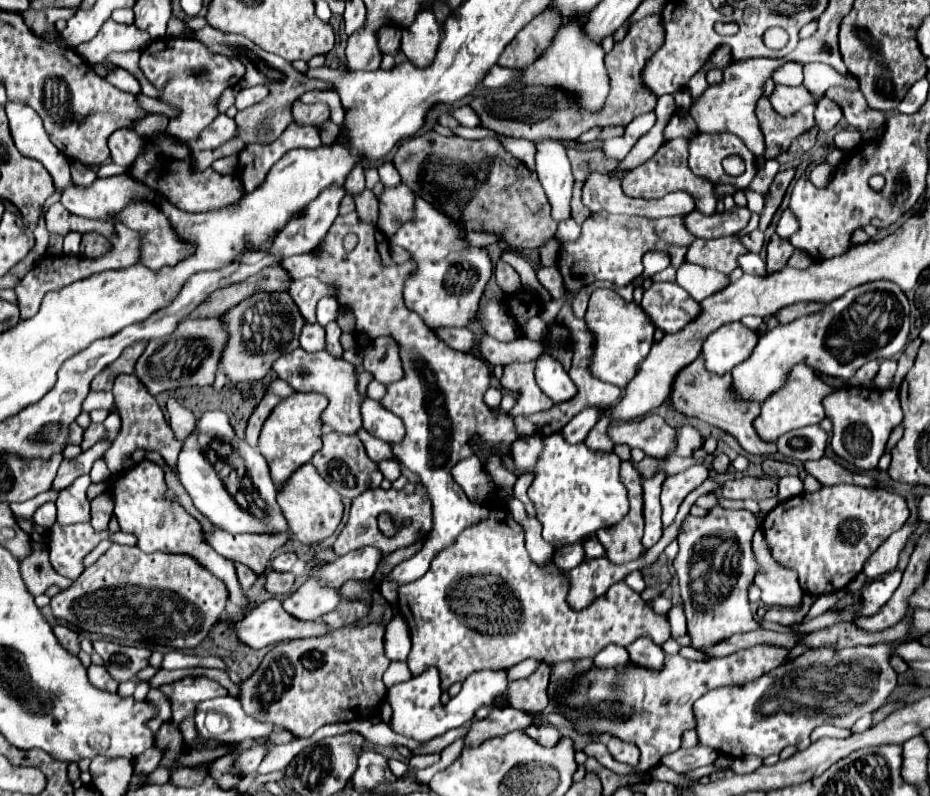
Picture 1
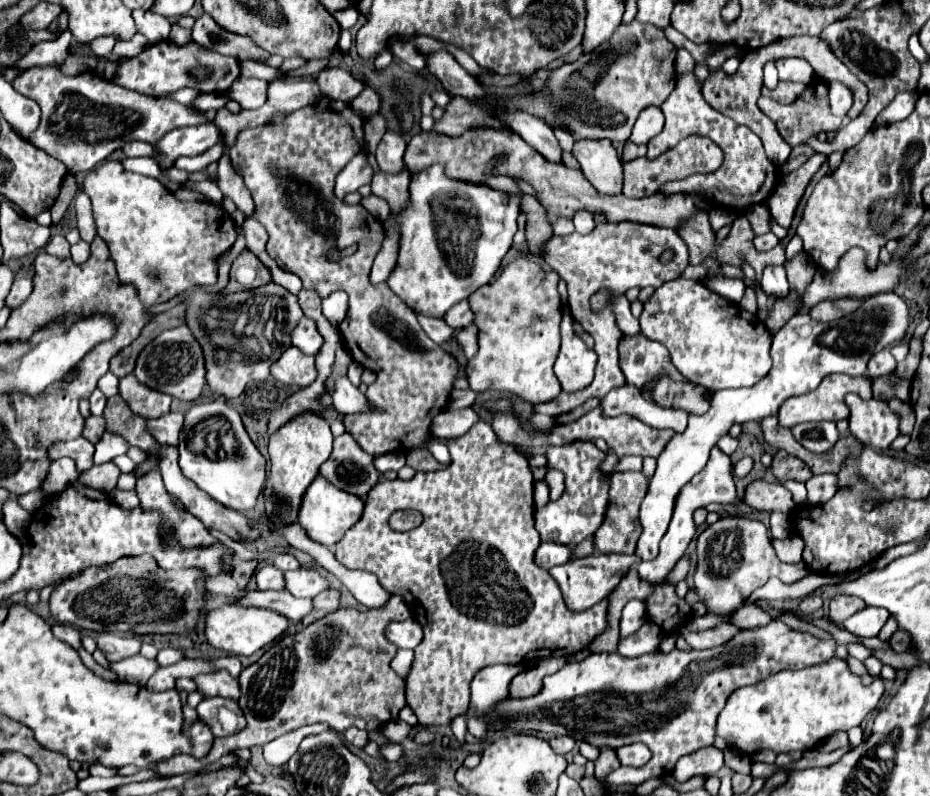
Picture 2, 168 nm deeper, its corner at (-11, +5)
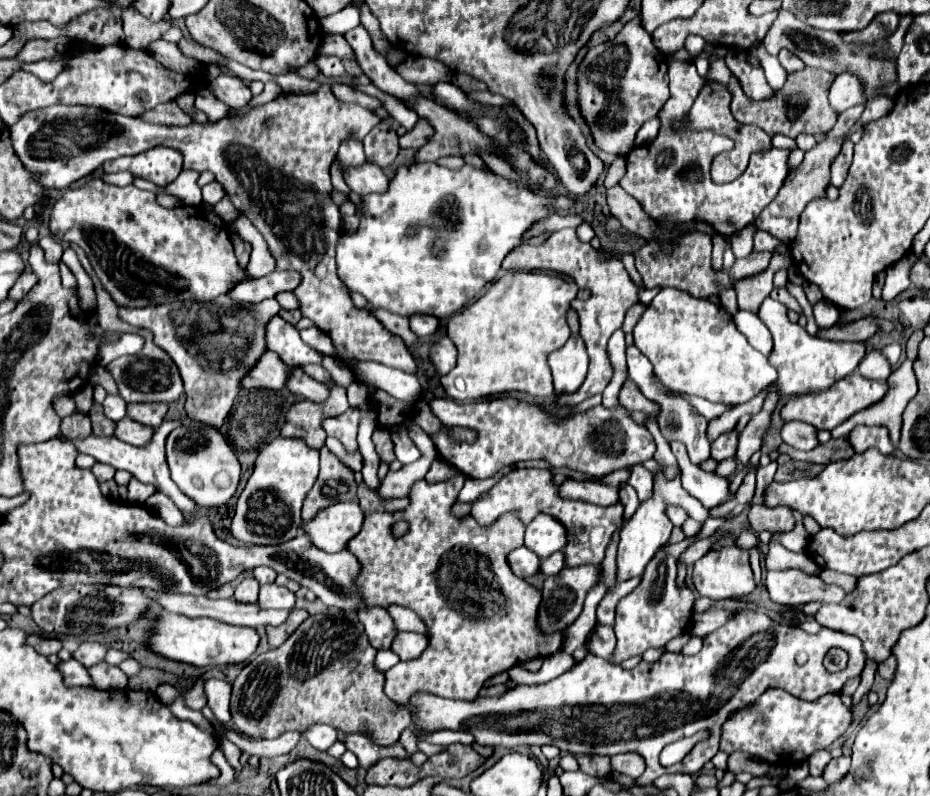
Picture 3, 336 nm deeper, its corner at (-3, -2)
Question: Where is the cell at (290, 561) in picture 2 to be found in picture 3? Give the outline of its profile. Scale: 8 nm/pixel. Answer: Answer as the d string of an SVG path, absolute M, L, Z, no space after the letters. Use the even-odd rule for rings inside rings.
M258 566L258 568L254 568L252 576L254 576L254 578L256 578L260 584L270 584L270 582L274 582L274 578L276 578L276 572L272 572L272 568Z

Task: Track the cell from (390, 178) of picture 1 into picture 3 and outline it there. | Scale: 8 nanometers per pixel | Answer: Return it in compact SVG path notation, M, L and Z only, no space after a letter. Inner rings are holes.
M380 122L364 140L366 160L386 168L398 156L398 134L388 122Z

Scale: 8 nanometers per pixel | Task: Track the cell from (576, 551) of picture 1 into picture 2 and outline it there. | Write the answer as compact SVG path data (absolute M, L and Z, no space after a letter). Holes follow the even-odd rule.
M542 543L540 549L536 551L536 563L544 569L550 569L554 565L564 565L574 557L572 549L568 545L552 545L552 543Z

